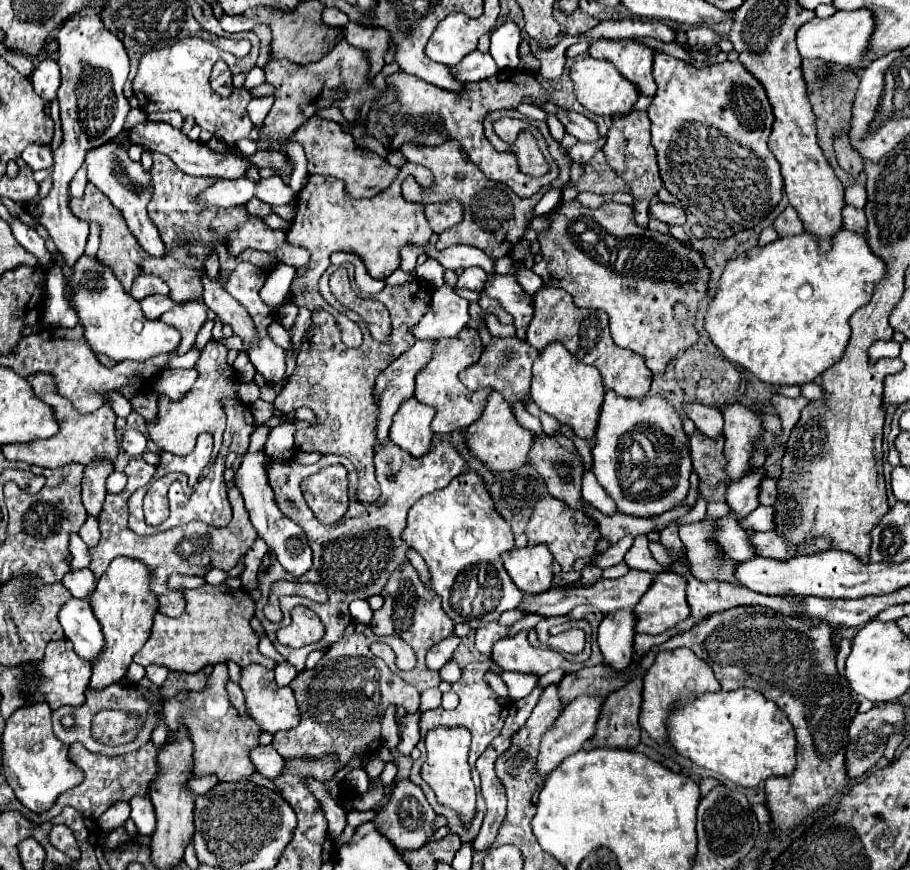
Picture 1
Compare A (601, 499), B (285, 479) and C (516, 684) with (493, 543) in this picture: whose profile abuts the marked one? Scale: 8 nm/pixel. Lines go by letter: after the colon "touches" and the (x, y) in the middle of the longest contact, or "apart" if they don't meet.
A: apart
B: touches (417, 501)
C: apart

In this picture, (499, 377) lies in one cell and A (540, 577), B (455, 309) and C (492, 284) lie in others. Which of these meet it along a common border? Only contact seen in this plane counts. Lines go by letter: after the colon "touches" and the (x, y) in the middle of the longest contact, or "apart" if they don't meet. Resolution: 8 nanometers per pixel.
A: apart
B: apart
C: touches (519, 339)

